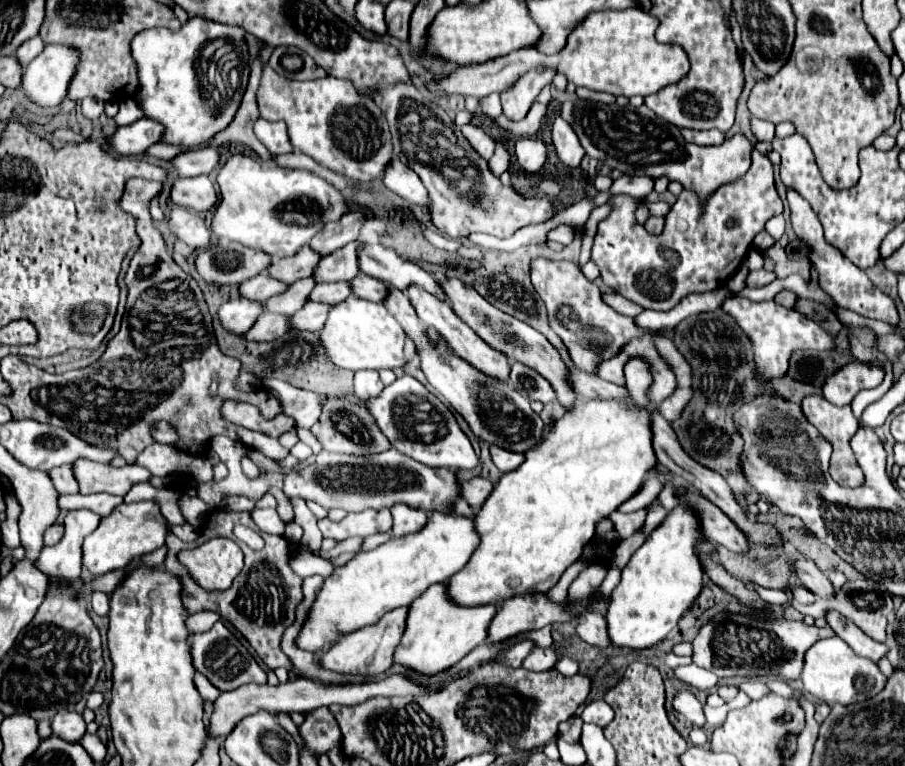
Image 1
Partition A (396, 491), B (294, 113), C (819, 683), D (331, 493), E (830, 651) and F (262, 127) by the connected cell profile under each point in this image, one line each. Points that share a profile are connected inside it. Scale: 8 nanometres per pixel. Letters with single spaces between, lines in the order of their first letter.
A D
B
C E
F

